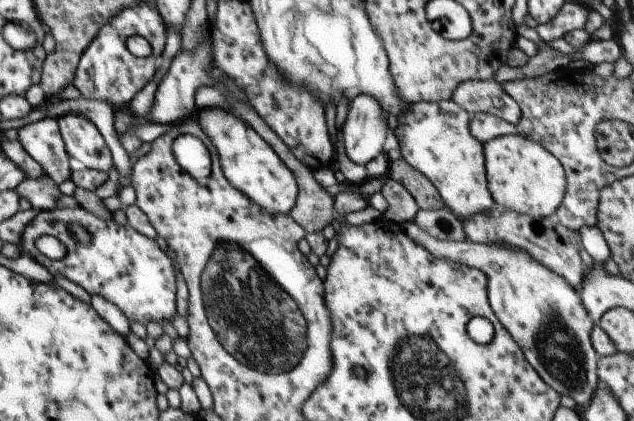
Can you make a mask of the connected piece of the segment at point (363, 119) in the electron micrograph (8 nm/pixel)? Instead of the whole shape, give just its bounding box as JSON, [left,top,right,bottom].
[342,94,388,165]

